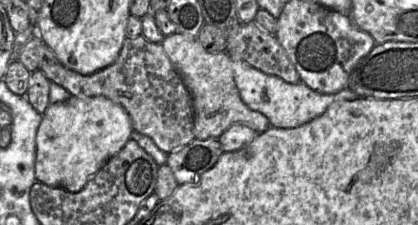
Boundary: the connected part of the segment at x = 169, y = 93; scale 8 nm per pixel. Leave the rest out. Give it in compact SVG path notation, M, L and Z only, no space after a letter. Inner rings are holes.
M143 35L126 37L116 61L91 75L82 75L65 67L45 44L39 70L72 96L103 96L121 105L131 118L133 130L150 137L167 154L195 138L193 98L162 43L152 43Z

